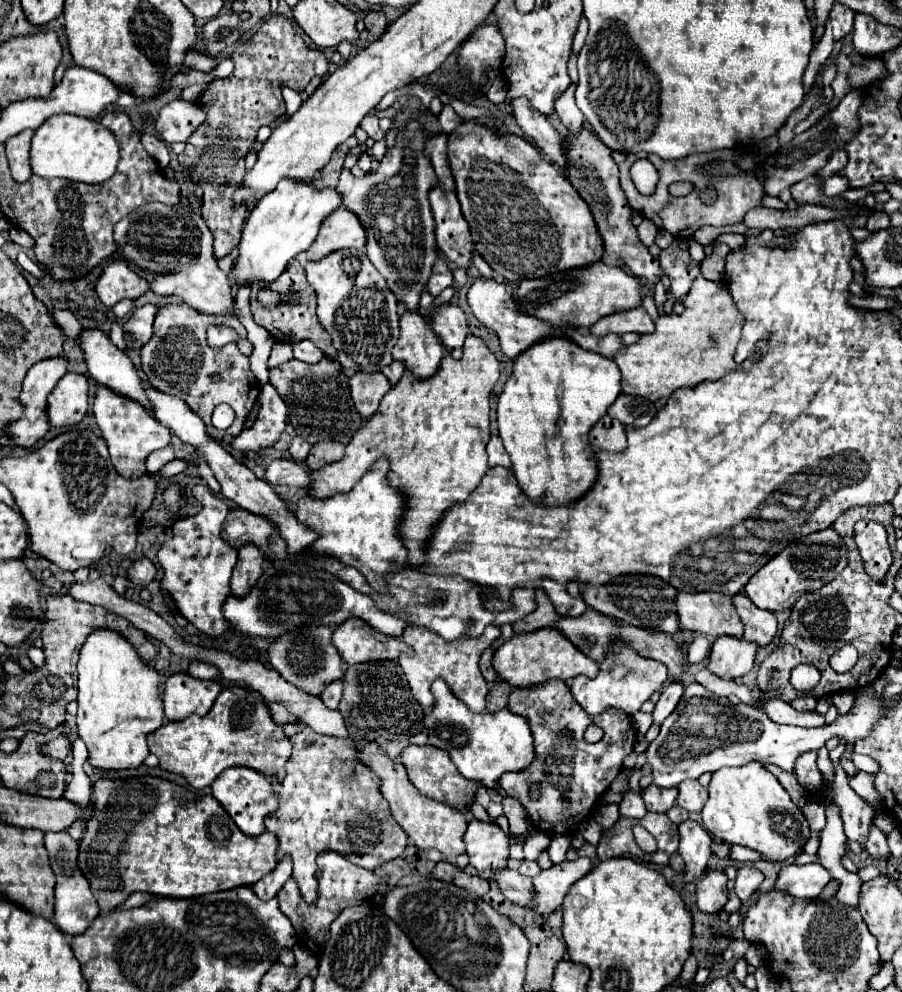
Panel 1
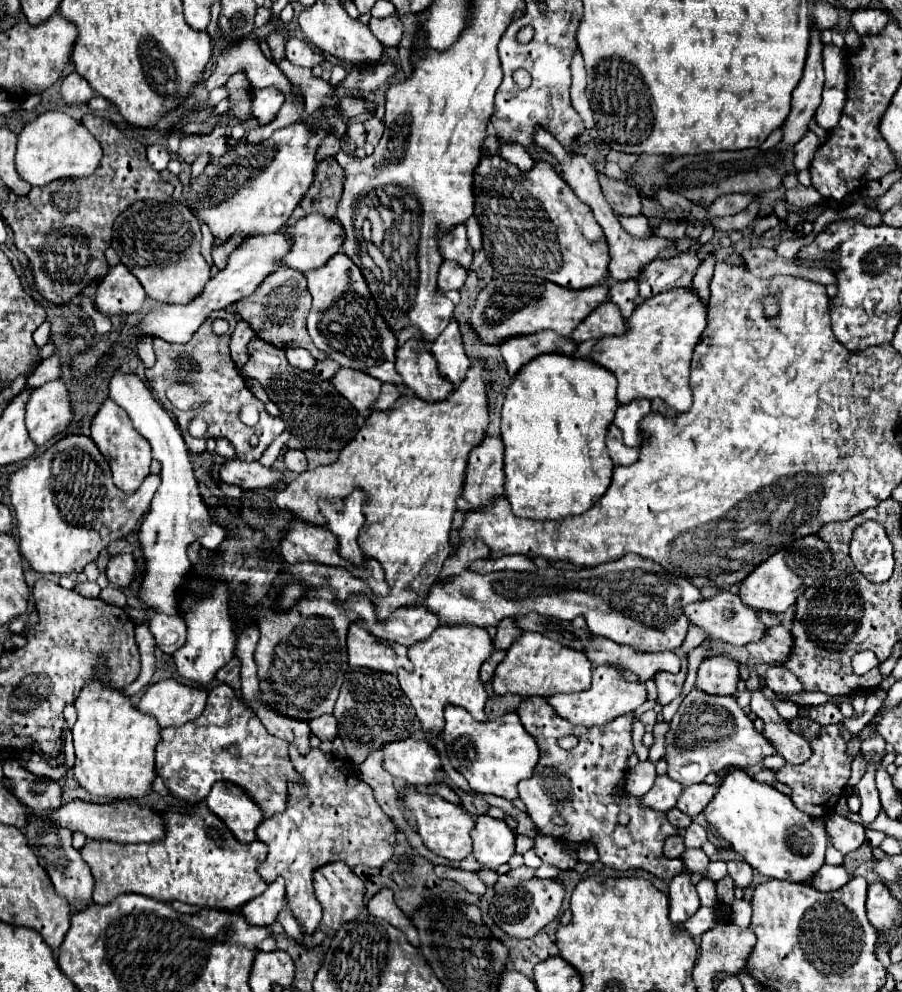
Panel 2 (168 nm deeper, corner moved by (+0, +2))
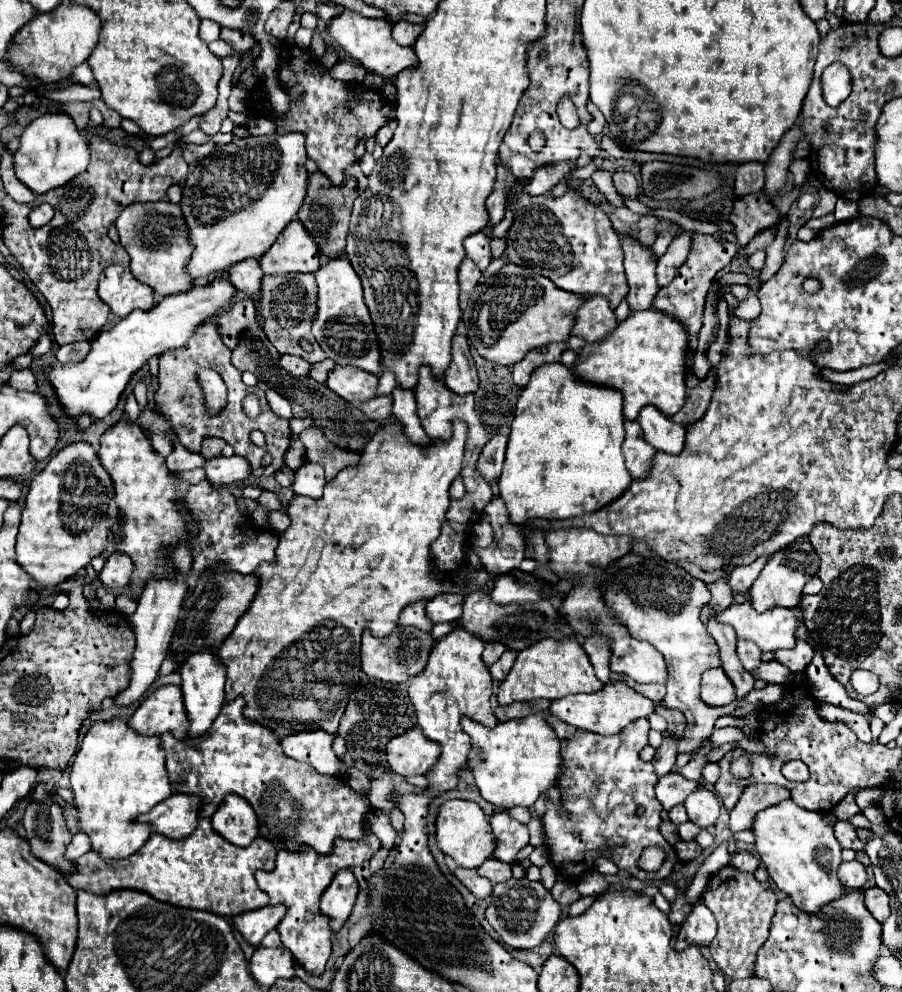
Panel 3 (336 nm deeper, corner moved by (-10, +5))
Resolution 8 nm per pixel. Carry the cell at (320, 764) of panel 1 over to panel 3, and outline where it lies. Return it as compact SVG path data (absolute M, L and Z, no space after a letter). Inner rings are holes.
M364 822L362 828L364 828L364 836L360 840L336 838L330 854L318 854L310 846L300 846L300 850L292 850L292 852L286 848L280 848L278 858L276 858L276 868L272 872L256 872L258 886L270 894L270 904L282 902L288 908L286 916L282 918L282 922L276 928L280 932L282 944L312 974L324 972L324 966L326 966L330 950L332 950L332 944L330 944L332 932L328 928L328 916L320 912L320 904L318 904L322 892L332 882L332 878L338 870L348 868L348 866L352 866L352 868L360 866L362 862L370 860L382 848L380 840L372 834L370 822Z

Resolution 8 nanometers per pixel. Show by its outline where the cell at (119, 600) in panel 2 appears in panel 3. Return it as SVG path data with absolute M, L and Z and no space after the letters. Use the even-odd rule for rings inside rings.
M120 594L120 596L116 596L116 610L124 612L124 614L134 614L134 610L136 610L136 602L134 602L132 598Z

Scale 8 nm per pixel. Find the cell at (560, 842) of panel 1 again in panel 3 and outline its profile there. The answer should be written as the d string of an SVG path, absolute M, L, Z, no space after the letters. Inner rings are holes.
M548 862L546 866L540 868L540 882L546 886L546 890L550 890L552 884L554 884L554 880L556 880L556 866Z

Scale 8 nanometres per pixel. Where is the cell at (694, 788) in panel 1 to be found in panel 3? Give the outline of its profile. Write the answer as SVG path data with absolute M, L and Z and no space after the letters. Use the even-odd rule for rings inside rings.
M698 786L696 792L692 792L688 796L688 800L684 802L686 810L688 810L688 818L702 826L708 828L716 822L718 814L720 814L720 800L716 796L716 792L708 790L706 786Z

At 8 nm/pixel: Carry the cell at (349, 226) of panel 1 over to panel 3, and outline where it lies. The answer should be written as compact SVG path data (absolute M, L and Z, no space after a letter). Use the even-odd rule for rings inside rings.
M292 220L272 244L272 248L260 258L264 274L288 274L288 272L316 272L320 268L320 250L312 234L300 220Z

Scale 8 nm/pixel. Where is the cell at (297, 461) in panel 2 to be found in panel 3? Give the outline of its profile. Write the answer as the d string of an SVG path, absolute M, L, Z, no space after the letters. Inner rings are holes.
M304 462L294 472L292 490L294 490L294 494L302 494L302 496L310 496L310 498L320 498L324 482L326 482L324 468L320 464L314 464L314 462Z

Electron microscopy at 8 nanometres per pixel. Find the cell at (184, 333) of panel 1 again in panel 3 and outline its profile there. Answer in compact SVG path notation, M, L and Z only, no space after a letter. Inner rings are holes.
M204 324L196 330L196 336L192 336L192 340L188 340L188 344L184 344L182 348L176 348L172 352L164 352L160 356L160 372L156 376L158 380L158 390L156 390L156 410L162 412L164 416L168 416L168 420L172 422L172 426L176 428L178 432L178 440L190 450L190 452L200 452L200 446L202 442L208 438L208 436L218 436L218 438L224 438L232 448L234 448L234 454L238 456L244 456L250 460L254 472L258 476L272 476L284 462L284 452L286 448L290 446L290 430L288 430L288 420L276 416L268 402L266 402L266 396L262 390L258 390L256 386L246 386L240 378L240 370L238 368L232 368L232 362L230 362L230 356L232 356L232 350L222 342L222 334L220 334L220 326L218 324ZM200 368L212 368L216 370L222 380L226 382L228 386L228 402L224 406L224 410L220 410L218 414L210 414L206 404L202 404L202 398L204 398L204 392L198 384L198 370ZM184 390L190 392L190 400L186 402L184 400ZM246 394L256 394L260 398L260 404L262 404L262 414L258 418L248 418L244 412L242 412L242 398ZM252 430L262 430L264 436L266 436L266 442L270 444L270 454L272 454L272 464L264 466L262 464L262 458L264 458L264 450L254 446L250 442L250 432Z

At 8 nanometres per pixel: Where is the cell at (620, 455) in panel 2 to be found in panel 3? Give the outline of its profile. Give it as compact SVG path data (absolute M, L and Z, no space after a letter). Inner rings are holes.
M626 420L624 430L626 430L626 440L622 444L622 452L626 458L626 468L630 470L632 478L646 476L648 464L650 464L656 450L644 440L642 428L636 420Z

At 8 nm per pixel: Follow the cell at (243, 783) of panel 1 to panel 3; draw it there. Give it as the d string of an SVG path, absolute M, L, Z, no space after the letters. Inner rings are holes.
M228 794L212 816L212 826L232 844L248 846L258 836L258 818L242 796Z

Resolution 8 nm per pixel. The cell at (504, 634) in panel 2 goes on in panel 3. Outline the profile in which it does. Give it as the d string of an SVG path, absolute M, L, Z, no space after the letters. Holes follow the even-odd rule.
M490 640L490 642L486 644L486 650L484 650L484 662L490 666L490 664L496 662L506 650L508 650L506 644L502 644L502 642L498 642L498 640Z

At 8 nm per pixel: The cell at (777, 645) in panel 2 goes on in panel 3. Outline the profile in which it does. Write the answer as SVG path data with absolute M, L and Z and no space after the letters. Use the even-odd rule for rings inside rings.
M796 640L796 646L790 650L776 650L774 652L774 660L788 666L792 672L804 670L808 666L808 662L812 660L812 656L814 656L814 648L804 640Z

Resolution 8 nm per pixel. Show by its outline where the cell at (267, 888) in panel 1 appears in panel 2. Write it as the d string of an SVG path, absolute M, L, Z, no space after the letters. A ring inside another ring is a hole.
M280 877L272 885L268 885L268 889L262 895L248 901L240 909L240 913L254 927L270 927L276 921L276 917L278 917L278 913L282 911L284 905L286 905L284 879Z

